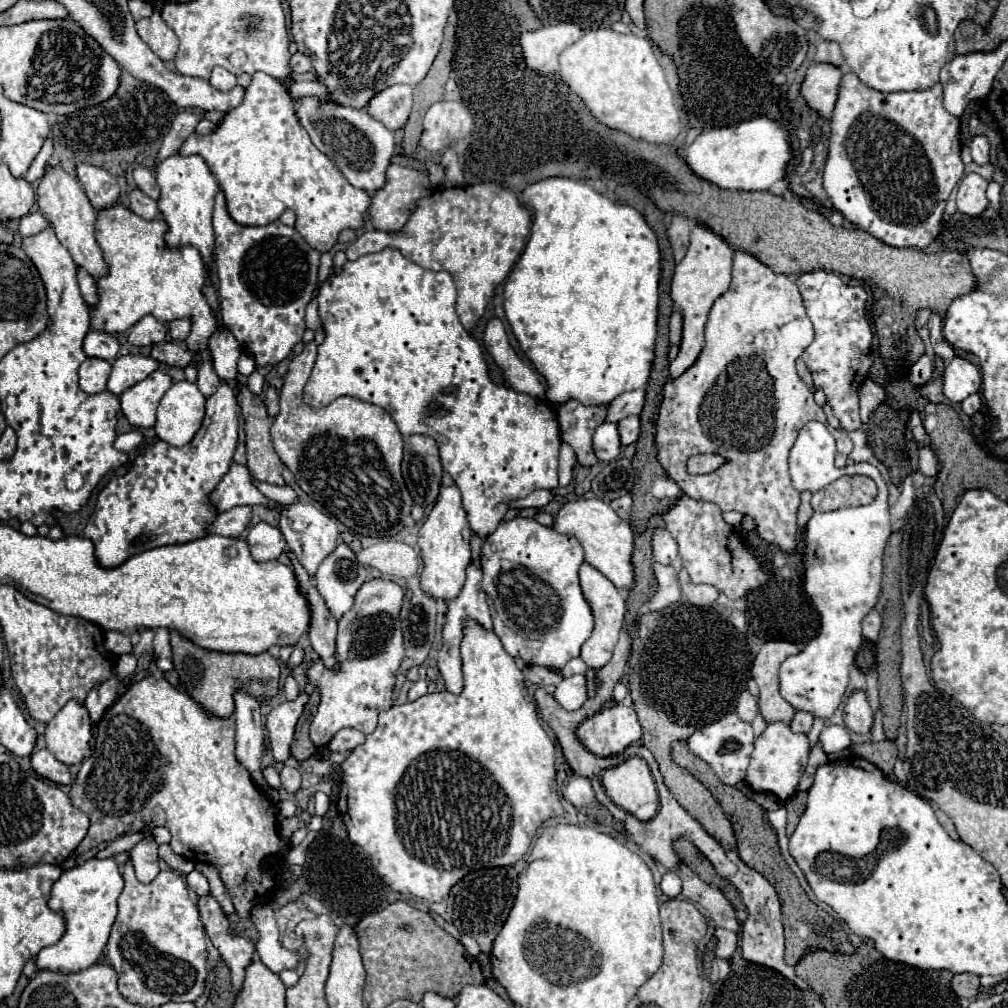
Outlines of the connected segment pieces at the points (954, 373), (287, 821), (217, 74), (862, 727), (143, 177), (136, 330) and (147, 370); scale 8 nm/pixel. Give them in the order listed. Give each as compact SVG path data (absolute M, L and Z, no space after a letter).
M954 358L944 370L944 396L952 402L962 402L980 390L980 372L964 358Z
M302 812L298 816L292 816L292 818L282 818L278 816L278 834L282 840L290 838L290 834L298 828L302 828L302 824L308 824L310 822L310 814L308 812Z
M216 66L216 68L212 70L210 84L212 84L216 90L220 90L220 92L228 92L228 90L232 90L232 88L236 86L236 76L234 76L232 72Z
M862 690L852 692L844 706L844 724L848 730L858 734L868 734L872 728L874 712L866 700L866 694Z
M136 168L134 170L134 182L152 200L158 200L160 198L160 188L156 184L156 178L154 178L152 170L148 170L148 168Z
M144 316L140 322L136 322L128 334L128 342L134 346L154 346L164 342L166 338L166 326L160 324L154 316Z
M142 354L120 356L112 364L112 374L108 378L108 390L120 396L130 386L148 378L154 370L158 370L158 362L150 356L142 356Z

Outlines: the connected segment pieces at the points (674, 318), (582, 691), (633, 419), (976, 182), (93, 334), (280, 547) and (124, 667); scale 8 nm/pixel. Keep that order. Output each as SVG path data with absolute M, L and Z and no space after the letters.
M674 310L670 316L670 354L668 354L670 360L674 360L678 356L680 340L682 340L682 314L678 310Z
M576 674L570 678L564 678L554 692L554 698L558 704L562 704L566 710L578 710L586 698L588 698L588 686L586 686L586 676Z
M628 416L628 418L620 420L618 430L620 430L622 446L638 442L638 438L640 438L640 416Z
M966 174L958 186L958 196L956 196L958 212L968 216L982 214L988 206L986 188L988 188L988 180L984 180L978 174Z
M90 330L84 338L86 356L94 356L94 358L102 358L102 360L114 360L118 350L120 350L118 340L108 332Z
M258 522L248 532L248 546L250 546L254 560L268 562L268 560L276 560L284 552L286 542L278 528L266 522Z
M128 654L128 656L120 656L120 658L116 660L116 668L118 668L118 672L120 672L120 680L122 680L122 678L127 677L134 672L134 668L136 668L136 658L134 658L132 654Z

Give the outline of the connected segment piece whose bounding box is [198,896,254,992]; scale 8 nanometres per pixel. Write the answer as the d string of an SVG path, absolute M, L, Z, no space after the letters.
M214 896L198 898L198 908L200 908L202 924L206 928L206 936L210 938L214 948L220 952L226 966L230 968L232 986L238 992L244 982L244 968L252 962L254 944L246 936L238 936L232 930L226 914L222 912Z

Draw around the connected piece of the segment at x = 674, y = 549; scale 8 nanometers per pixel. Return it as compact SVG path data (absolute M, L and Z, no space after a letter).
M656 528L652 536L652 548L654 548L654 562L674 564L678 560L678 544L666 528Z

